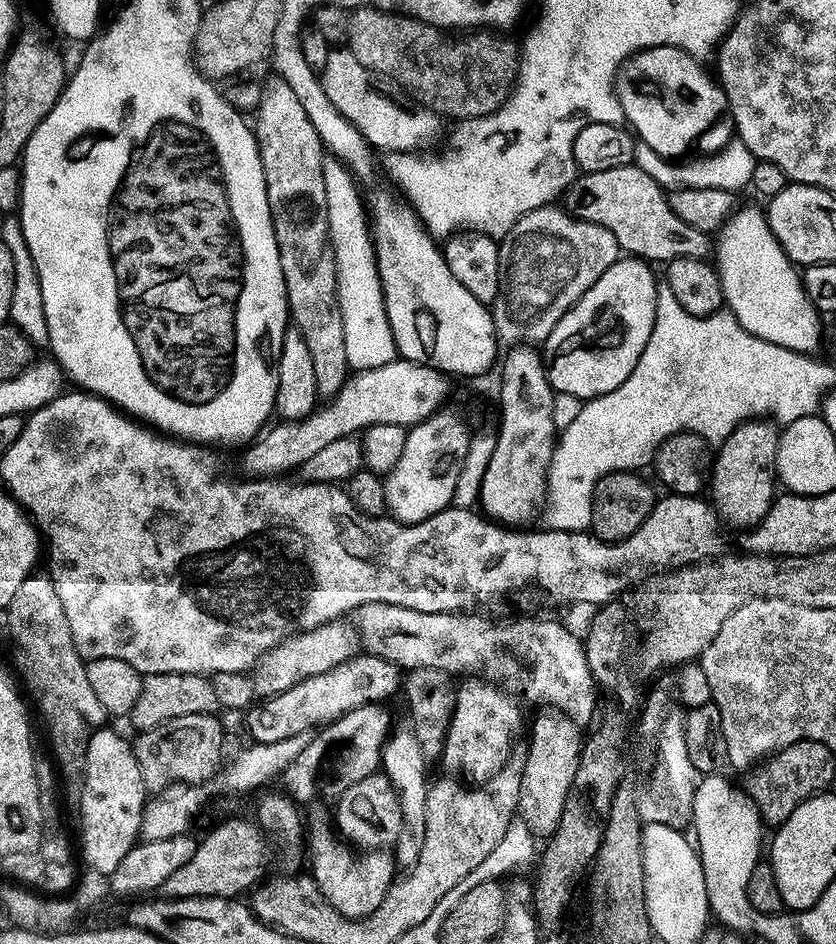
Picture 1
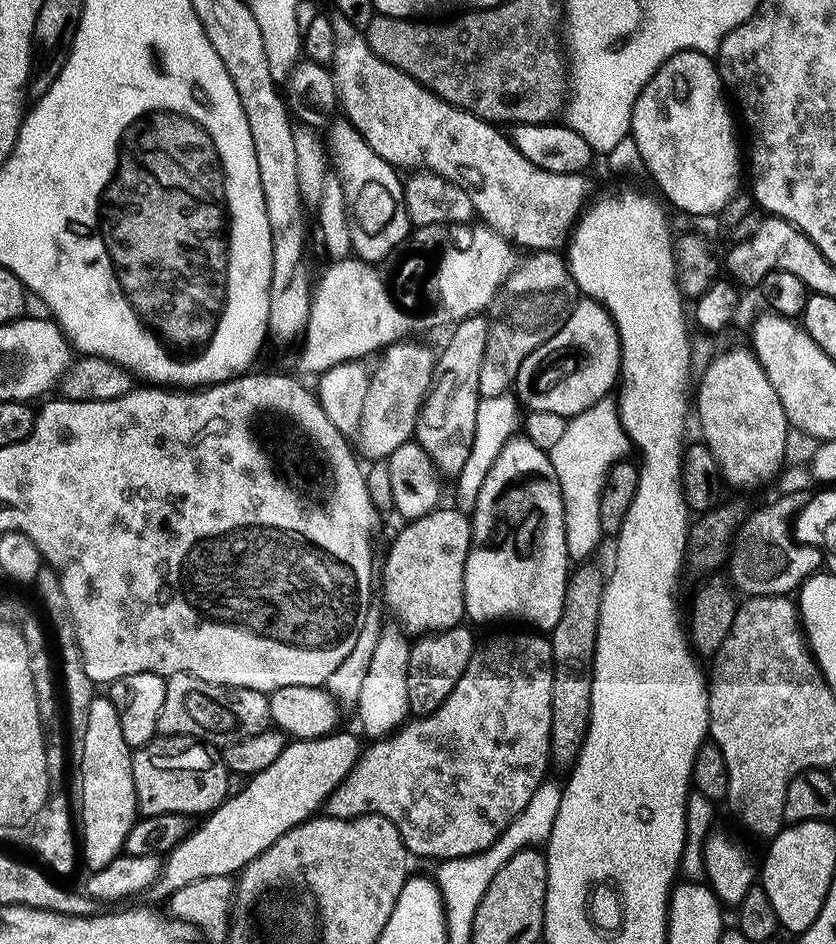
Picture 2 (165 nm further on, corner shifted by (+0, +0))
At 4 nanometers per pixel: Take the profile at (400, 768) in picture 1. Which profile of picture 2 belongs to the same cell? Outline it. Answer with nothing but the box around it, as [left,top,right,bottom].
[358,627,410,738]

